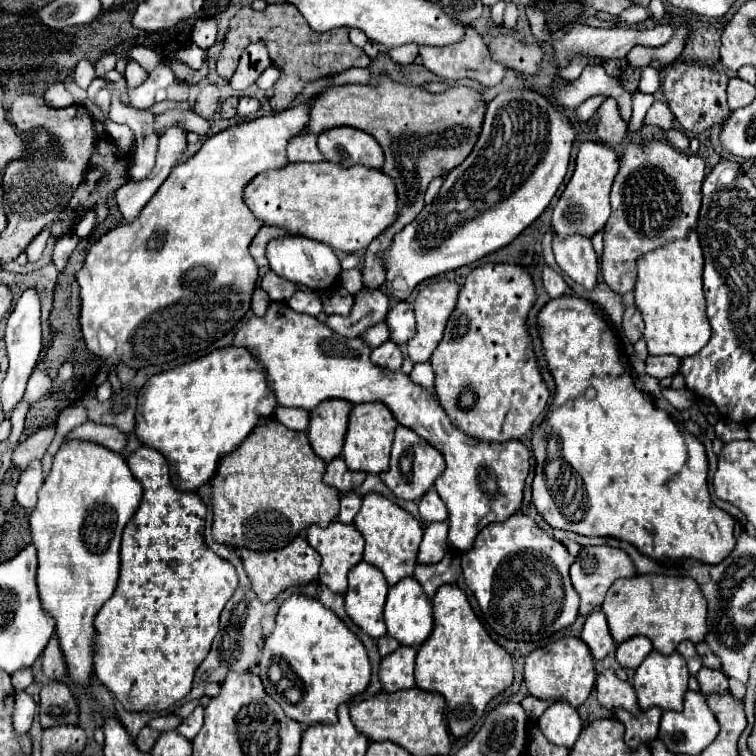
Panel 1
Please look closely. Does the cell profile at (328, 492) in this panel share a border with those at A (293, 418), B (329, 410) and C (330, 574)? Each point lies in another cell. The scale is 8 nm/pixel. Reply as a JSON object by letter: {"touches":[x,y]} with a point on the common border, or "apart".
{"A":{"touches":[287,427]},"B":{"touches":[313,450]},"C":{"touches":[320,525]}}

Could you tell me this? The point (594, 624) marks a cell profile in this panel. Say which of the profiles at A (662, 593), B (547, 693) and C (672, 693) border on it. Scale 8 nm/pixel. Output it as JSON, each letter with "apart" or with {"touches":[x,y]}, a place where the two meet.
{"A":{"touches":[607,626]},"B":{"touches":[587,647]},"C":"apart"}

